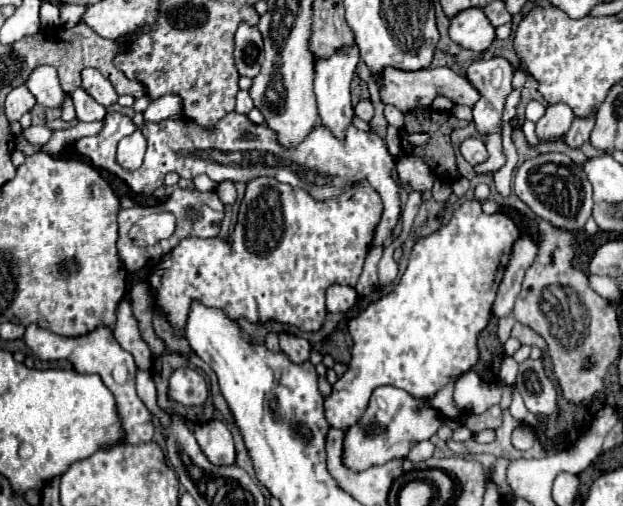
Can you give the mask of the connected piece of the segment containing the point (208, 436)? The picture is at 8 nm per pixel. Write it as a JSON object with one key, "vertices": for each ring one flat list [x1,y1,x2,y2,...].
{"vertices":[[208,421,194,429,196,441,200,441,200,449,214,465,230,465,236,461,236,449,232,433,228,431,224,421]]}

